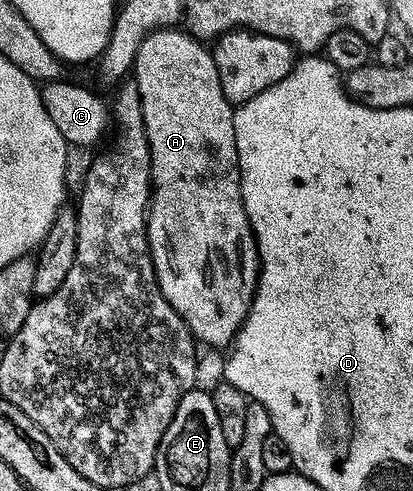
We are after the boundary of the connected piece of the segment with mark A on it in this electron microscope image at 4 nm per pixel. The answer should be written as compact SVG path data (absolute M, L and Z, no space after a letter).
M172 26L150 32L145 38L145 42L141 42L141 46L137 50L133 69L133 81L140 92L144 132L148 138L148 150L151 151L151 199L150 209L147 213L148 246L151 248L155 277L169 302L169 306L173 306L173 310L177 310L177 314L187 323L187 328L200 345L212 344L215 348L224 347L223 349L226 349L234 341L239 329L243 327L255 297L255 289L259 287L259 243L255 241L251 223L245 214L245 202L239 181L237 138L233 126L235 108L227 99L225 90L221 90L221 78L217 74L217 62L212 49L204 41L192 36L190 32L186 30L178 32L177 29L178 27Z

